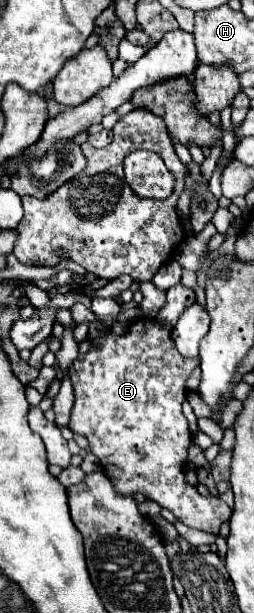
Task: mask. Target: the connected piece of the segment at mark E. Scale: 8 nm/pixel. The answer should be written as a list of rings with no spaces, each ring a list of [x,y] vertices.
[[[144,317],[132,321],[122,335],[106,331],[104,335],[90,339],[90,351],[84,357],[78,355],[68,367],[68,379],[74,387],[74,407],[68,429],[88,439],[90,451],[98,457],[102,469],[108,473],[116,493],[124,497],[142,493],[146,499],[152,499],[160,507],[172,511],[176,519],[184,525],[218,535],[220,525],[230,519],[232,509],[220,497],[200,495],[196,487],[186,481],[184,475],[192,435],[188,429],[188,421],[182,413],[182,403],[186,401],[188,393],[186,379],[196,369],[196,365],[200,365],[200,359],[182,357],[178,349],[174,349],[170,333],[172,325],[162,325],[162,321]]]

